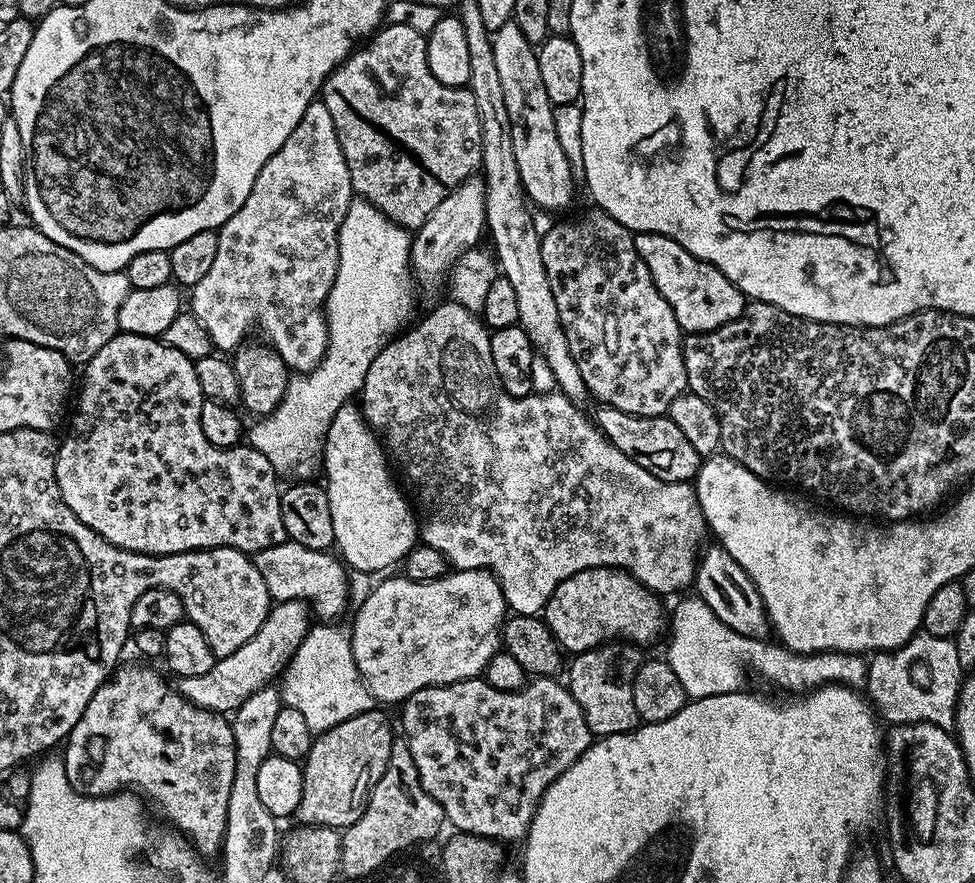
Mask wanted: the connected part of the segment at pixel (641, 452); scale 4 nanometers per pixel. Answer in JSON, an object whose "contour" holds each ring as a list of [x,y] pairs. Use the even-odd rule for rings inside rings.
{"contour":[[[607,406],[597,407],[594,423],[603,432],[604,437],[618,450],[622,450],[642,470],[650,470],[654,478],[662,478],[666,482],[682,482],[683,484],[695,481],[700,469],[702,458],[686,434],[674,426],[667,415],[662,416],[627,416],[622,410]]]}

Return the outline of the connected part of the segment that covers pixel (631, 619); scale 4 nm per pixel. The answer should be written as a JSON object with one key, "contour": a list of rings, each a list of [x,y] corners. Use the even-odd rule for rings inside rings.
{"contour":[[[591,568],[566,578],[566,582],[556,587],[554,594],[550,594],[548,605],[544,607],[542,619],[560,643],[561,649],[568,654],[585,652],[587,648],[597,648],[600,644],[619,640],[645,646],[654,643],[666,632],[666,608],[664,612],[660,600],[657,593],[635,580],[630,572],[624,572],[621,568]]]}

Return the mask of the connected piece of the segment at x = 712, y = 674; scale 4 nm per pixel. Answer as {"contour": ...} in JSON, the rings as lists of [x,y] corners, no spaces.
{"contour":[[[689,594],[685,600],[680,600],[676,604],[676,609],[670,612],[670,635],[668,640],[668,653],[666,659],[670,670],[678,674],[678,682],[682,682],[682,690],[693,700],[710,698],[718,694],[730,694],[741,691],[745,687],[744,675],[747,672],[760,672],[764,680],[770,680],[780,688],[785,688],[788,694],[803,694],[812,692],[815,688],[825,688],[827,684],[842,684],[845,688],[855,688],[857,690],[865,687],[868,678],[869,661],[863,655],[854,652],[795,652],[784,647],[779,642],[771,642],[767,639],[755,640],[746,638],[726,626],[706,602],[702,602],[700,597]]]}

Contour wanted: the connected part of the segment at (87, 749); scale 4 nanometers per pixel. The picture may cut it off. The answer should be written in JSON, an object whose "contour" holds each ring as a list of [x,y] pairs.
{"contour":[[[140,664],[117,667],[94,698],[90,698],[86,710],[82,710],[82,718],[78,718],[78,726],[70,730],[62,748],[66,778],[81,796],[110,796],[131,786],[149,801],[160,804],[173,825],[168,824],[187,837],[197,853],[214,855],[221,851],[224,840],[235,758],[232,725],[221,713],[194,706],[182,698],[171,683],[164,684],[154,669]]]}

